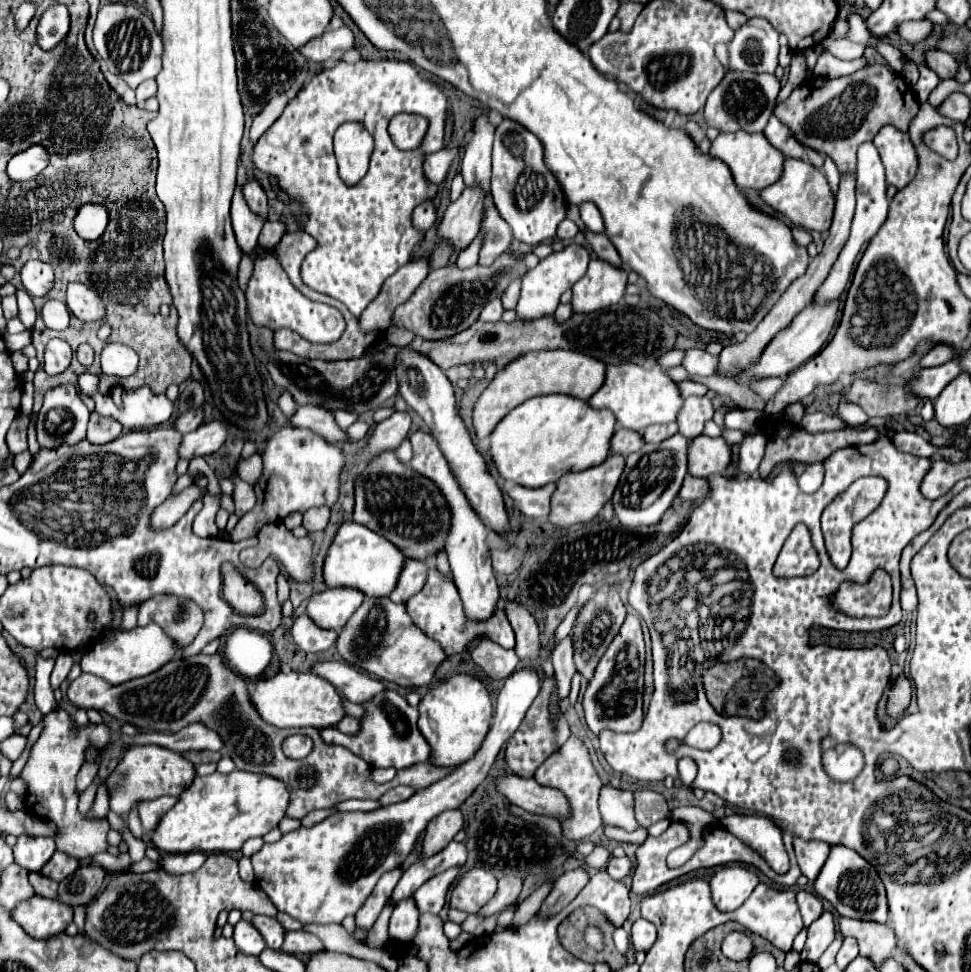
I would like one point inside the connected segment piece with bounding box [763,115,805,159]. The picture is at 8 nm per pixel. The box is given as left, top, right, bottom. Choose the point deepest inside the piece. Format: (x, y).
(779, 136)

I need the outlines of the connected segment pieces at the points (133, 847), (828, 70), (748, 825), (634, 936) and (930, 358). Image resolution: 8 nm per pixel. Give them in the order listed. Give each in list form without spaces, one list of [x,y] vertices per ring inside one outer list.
[[[127,822],[122,837],[128,845],[128,852],[133,862],[138,862],[145,857],[146,845],[131,834]]]
[[[821,53],[817,59],[817,65],[813,69],[815,77],[839,77],[847,73],[855,73],[865,65],[865,59],[853,59],[853,61],[843,61],[833,57],[831,53]]]
[[[727,815],[721,825],[751,845],[777,873],[789,869],[789,857],[783,847],[782,830],[767,817],[757,815]]]
[[[637,919],[631,929],[631,943],[635,951],[649,951],[657,939],[657,927],[647,919]]]
[[[937,345],[937,347],[933,347],[929,353],[925,353],[925,355],[921,357],[919,367],[937,367],[937,365],[941,365],[941,363],[949,361],[949,359],[951,359],[951,355],[953,355],[953,351],[951,351],[949,347]]]

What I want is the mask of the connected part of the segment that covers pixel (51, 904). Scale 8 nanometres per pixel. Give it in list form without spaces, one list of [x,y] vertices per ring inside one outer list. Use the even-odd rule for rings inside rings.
[[[33,895],[13,909],[15,921],[35,939],[47,939],[63,933],[73,921],[73,907]]]

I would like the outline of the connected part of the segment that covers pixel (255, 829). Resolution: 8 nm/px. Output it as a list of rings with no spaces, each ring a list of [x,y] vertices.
[[[247,771],[195,777],[193,785],[159,819],[151,843],[161,853],[227,853],[239,851],[249,837],[263,837],[285,817],[289,793],[281,781]]]

